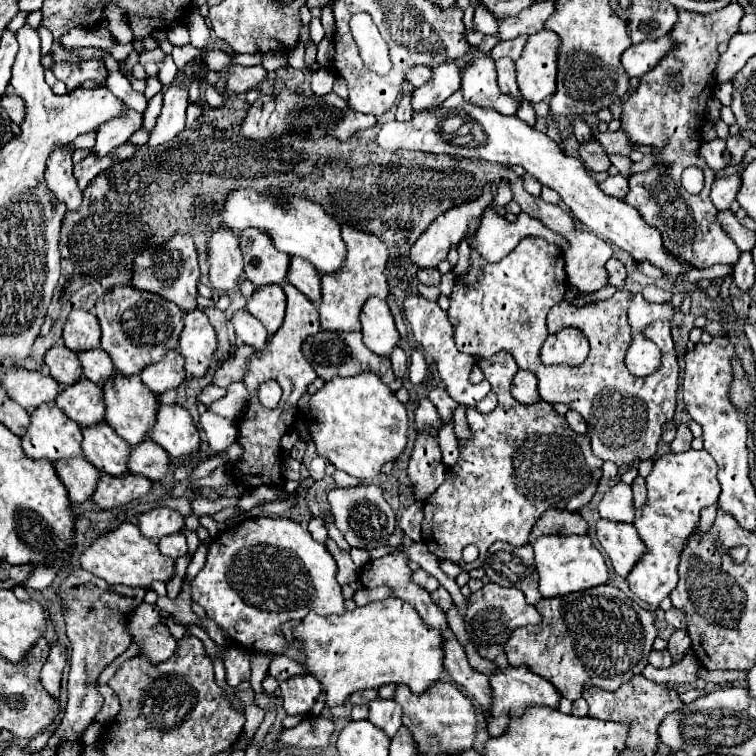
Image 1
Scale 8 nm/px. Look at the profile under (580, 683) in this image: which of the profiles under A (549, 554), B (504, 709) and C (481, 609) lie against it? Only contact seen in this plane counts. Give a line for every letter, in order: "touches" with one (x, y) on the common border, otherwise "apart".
A: touches (574, 592)
B: touches (539, 676)
C: touches (527, 624)

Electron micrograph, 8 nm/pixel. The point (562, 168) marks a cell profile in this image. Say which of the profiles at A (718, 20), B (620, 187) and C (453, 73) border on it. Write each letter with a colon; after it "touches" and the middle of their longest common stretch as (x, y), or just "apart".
A: touches (659, 232)
B: touches (609, 193)
C: touches (437, 106)

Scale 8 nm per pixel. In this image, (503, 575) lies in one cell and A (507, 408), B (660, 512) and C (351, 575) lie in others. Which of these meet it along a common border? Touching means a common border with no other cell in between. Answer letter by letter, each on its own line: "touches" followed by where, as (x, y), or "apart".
A: touches (505, 542)
B: apart
C: apart

